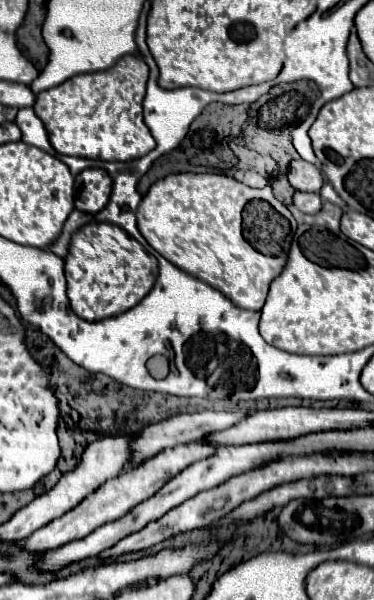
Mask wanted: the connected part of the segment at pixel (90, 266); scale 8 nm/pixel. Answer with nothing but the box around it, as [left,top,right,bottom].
[65,222,157,322]

